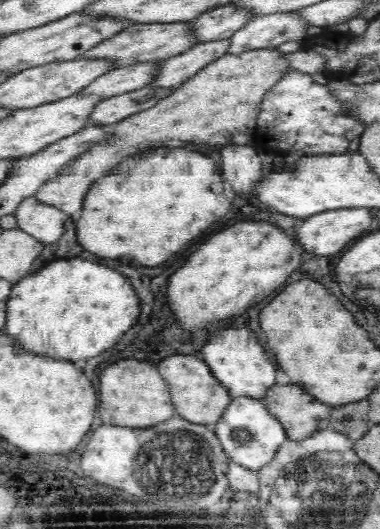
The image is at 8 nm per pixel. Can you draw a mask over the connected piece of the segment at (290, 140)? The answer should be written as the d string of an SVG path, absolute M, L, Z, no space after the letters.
M291 72L275 87L271 88L263 98L263 110L259 116L259 132L269 136L269 146L299 150L303 148L306 155L335 154L348 152L350 142L357 139L363 132L364 122L358 112L350 106L350 100L339 99L338 92L330 84L319 84L307 73Z

